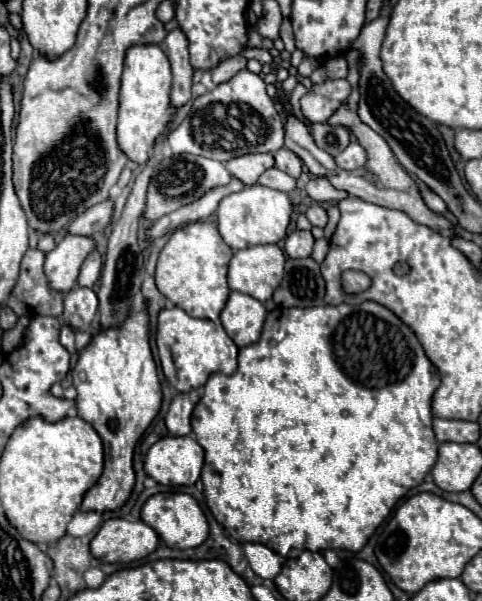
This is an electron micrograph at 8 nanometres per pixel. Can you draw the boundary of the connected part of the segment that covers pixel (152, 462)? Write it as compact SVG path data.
M166 436L146 454L144 470L164 486L190 486L200 478L204 450L192 436Z

